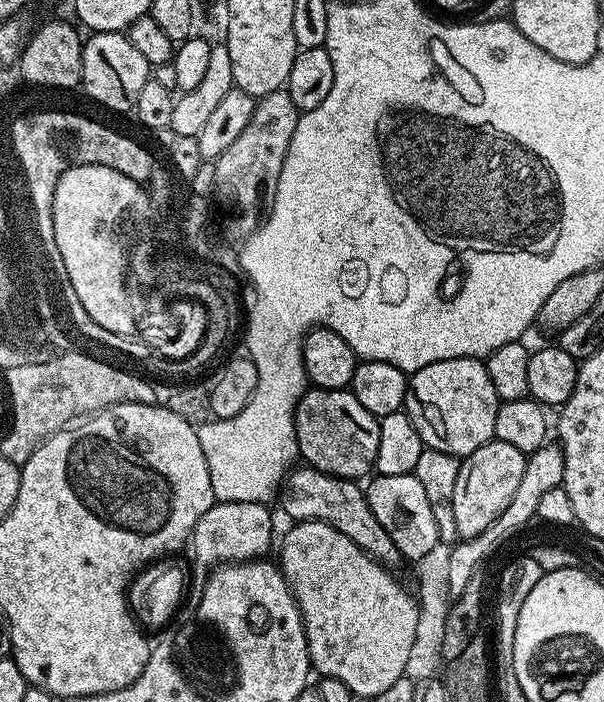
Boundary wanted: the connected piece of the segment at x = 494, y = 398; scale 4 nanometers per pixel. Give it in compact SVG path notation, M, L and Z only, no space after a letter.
M471 356L430 362L430 366L411 373L404 408L427 447L465 458L494 439L494 422L501 403L494 382L490 382L487 363Z

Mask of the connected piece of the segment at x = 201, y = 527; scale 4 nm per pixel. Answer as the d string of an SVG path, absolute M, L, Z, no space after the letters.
M221 500L212 504L210 510L206 510L206 514L202 514L202 518L198 518L190 537L190 548L192 544L191 587L193 584L196 590L203 589L214 566L227 562L243 562L264 554L264 551L272 544L272 512L268 507L269 505L264 502L226 502Z

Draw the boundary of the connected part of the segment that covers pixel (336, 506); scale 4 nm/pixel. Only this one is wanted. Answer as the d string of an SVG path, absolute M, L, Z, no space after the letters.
M311 466L299 467L293 467L278 485L280 508L289 516L289 521L321 520L346 534L350 542L354 542L377 562L401 559L398 546L394 546L390 534L382 530L382 522L374 518L365 489L357 481L346 480L343 476L332 476L329 472Z

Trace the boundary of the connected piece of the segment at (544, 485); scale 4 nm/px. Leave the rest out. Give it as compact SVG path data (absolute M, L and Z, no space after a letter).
M546 442L537 452L531 453L525 462L525 473L522 474L522 480L518 485L517 493L513 500L506 506L504 512L482 534L478 534L469 540L461 539L459 542L451 545L450 571L448 571L447 581L449 582L449 597L457 598L466 589L466 584L470 578L481 567L479 565L495 550L499 544L504 544L519 528L527 526L531 520L534 520L538 510L538 502L542 502L543 496L549 490L561 487L564 483L564 450L559 443Z

